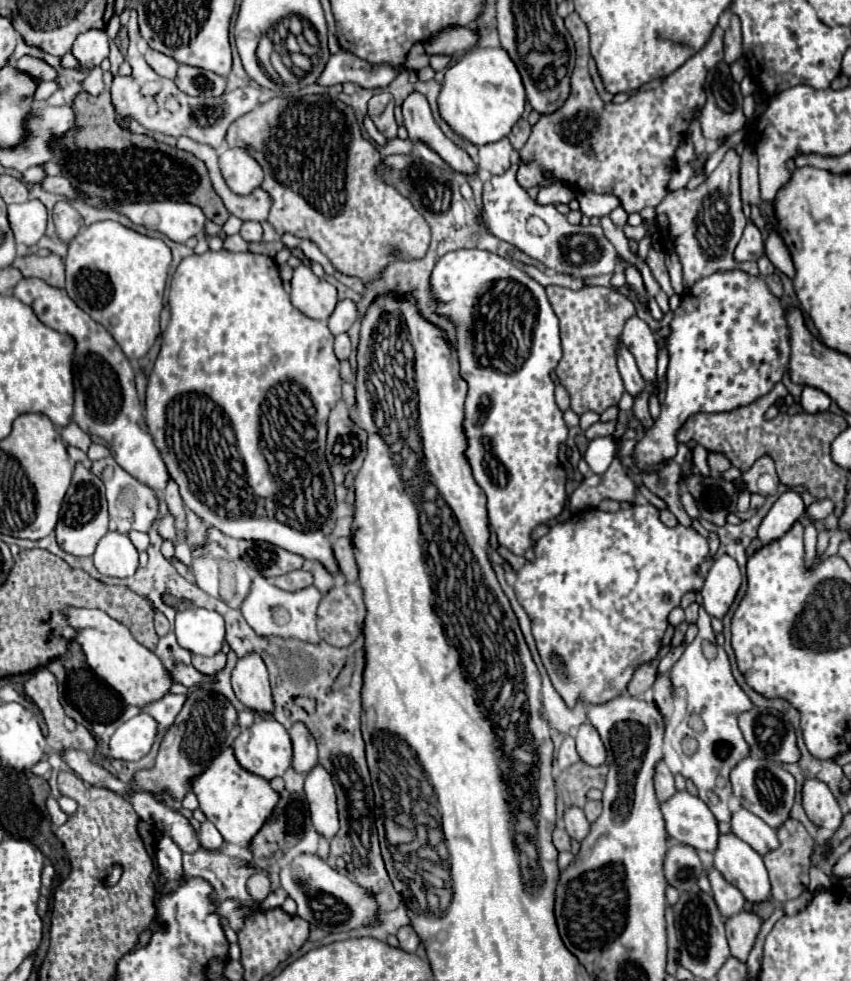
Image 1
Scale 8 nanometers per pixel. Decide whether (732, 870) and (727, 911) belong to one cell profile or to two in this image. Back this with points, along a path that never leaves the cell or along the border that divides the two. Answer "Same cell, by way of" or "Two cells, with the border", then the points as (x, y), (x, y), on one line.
Two cells, with the border (711, 864), (722, 873), (728, 883), (742, 891), (748, 904)

